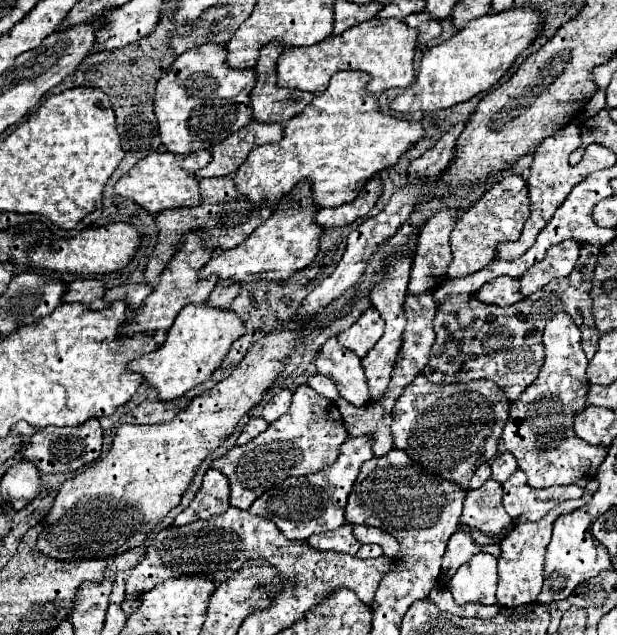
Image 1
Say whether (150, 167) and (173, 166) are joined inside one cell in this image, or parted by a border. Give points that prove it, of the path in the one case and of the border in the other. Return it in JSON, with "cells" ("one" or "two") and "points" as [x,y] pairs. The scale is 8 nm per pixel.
{"cells":"one","points":[[152,168]]}

